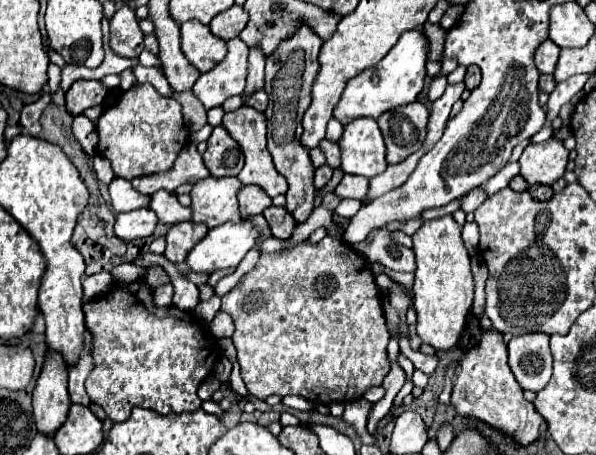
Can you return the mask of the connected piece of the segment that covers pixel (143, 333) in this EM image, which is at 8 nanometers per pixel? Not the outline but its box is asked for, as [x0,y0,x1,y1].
[83,280,219,422]

